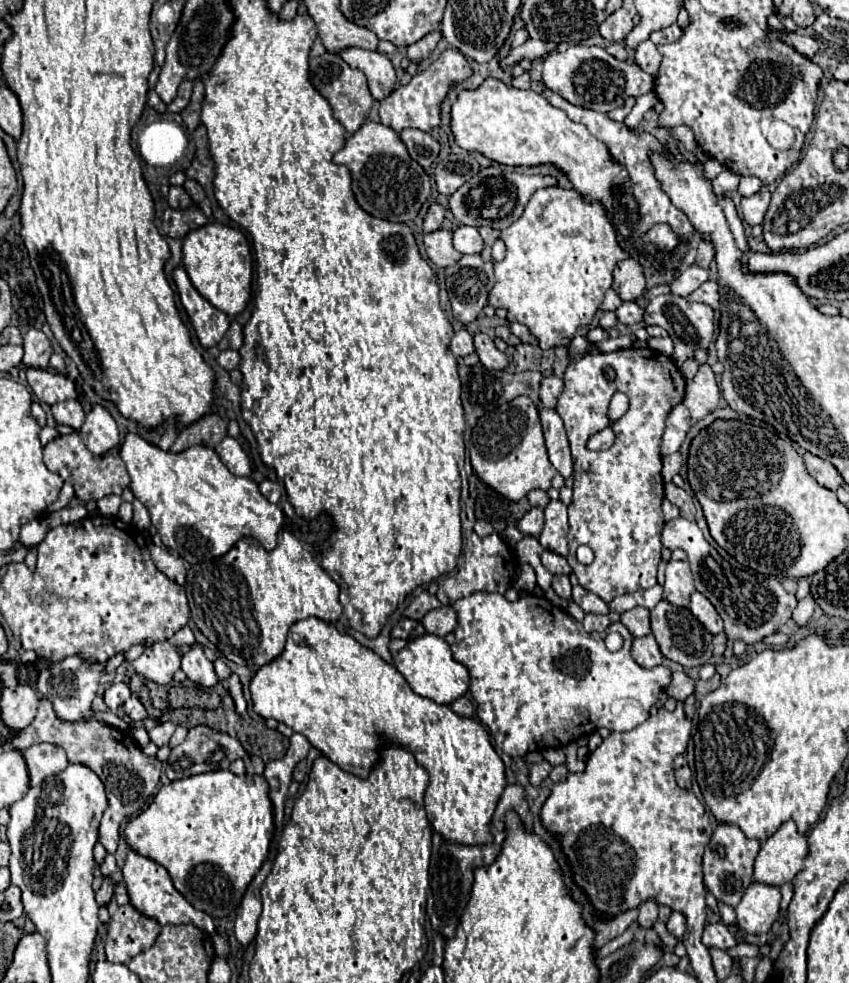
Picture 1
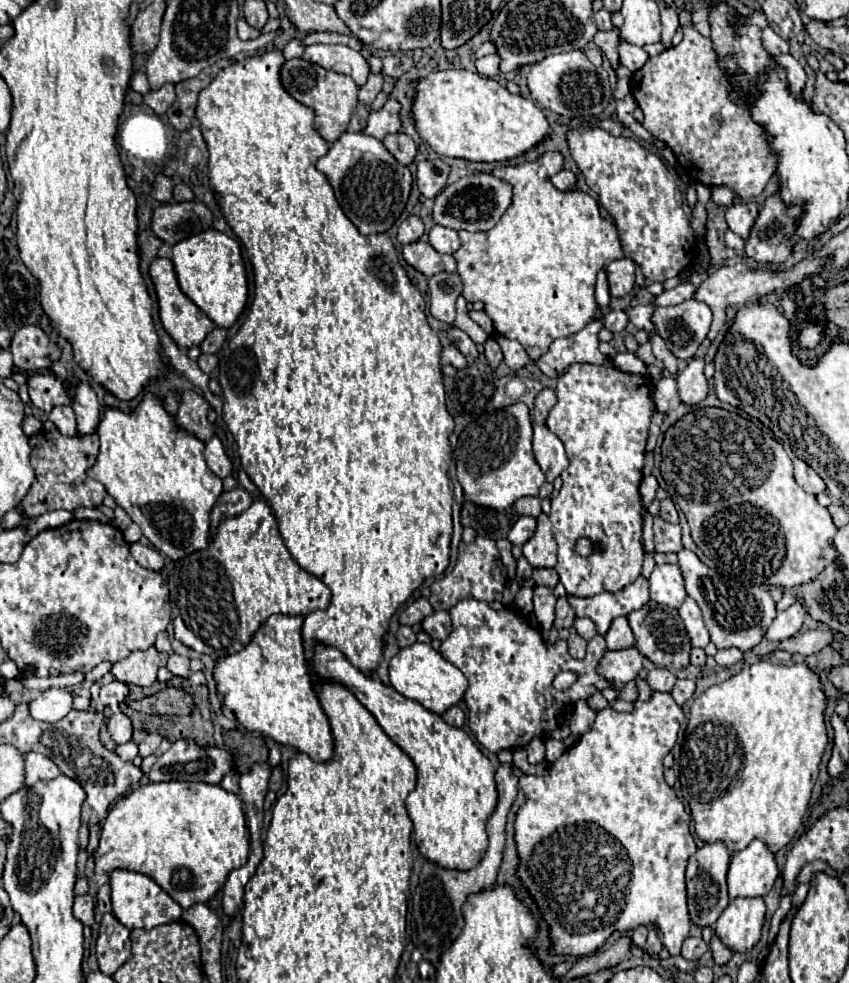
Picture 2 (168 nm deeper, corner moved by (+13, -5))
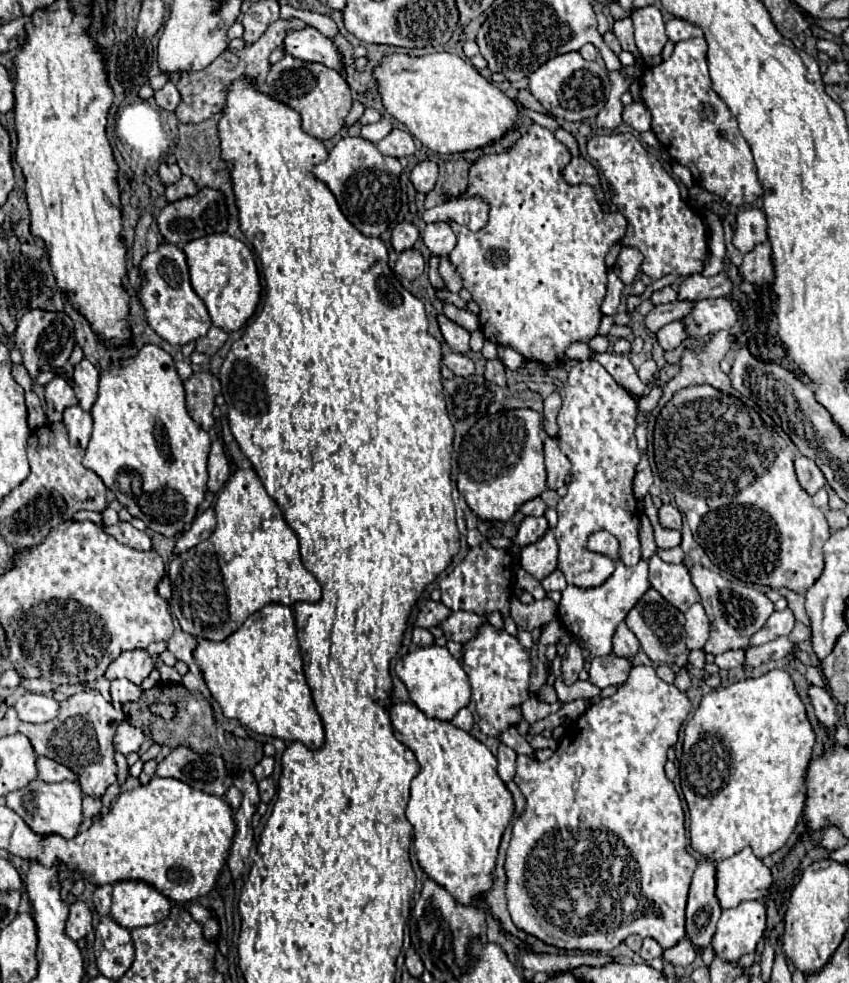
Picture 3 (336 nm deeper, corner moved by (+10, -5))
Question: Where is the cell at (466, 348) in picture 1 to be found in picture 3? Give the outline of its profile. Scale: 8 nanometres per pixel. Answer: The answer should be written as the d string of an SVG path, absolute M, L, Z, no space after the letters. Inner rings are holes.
M449 353L449 355L445 355L445 357L443 357L443 363L445 363L455 375L461 375L461 377L467 377L467 375L471 375L471 373L475 371L471 357L461 355L461 353Z

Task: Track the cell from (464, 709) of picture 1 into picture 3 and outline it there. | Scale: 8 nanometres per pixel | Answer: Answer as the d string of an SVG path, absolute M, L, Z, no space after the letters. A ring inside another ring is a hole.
M465 707L465 709L461 709L461 711L453 717L451 723L453 723L455 727L463 729L463 731L471 731L471 727L473 727L473 715L471 715L471 711Z

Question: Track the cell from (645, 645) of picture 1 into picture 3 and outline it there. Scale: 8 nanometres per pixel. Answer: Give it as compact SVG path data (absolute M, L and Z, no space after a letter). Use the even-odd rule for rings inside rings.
M613 653L605 657L595 657L591 659L591 665L589 665L589 681L599 689L609 685L623 685L629 677L631 667L633 667L631 659L625 659Z

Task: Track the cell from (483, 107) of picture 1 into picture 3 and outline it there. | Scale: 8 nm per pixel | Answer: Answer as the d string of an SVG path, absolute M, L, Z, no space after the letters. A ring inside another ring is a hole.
M431 53L423 57L409 57L409 55L389 55L385 61L373 71L379 93L383 97L383 105L391 117L403 123L413 137L417 137L427 149L449 155L449 153L463 153L483 149L499 141L505 133L517 127L517 105L489 79L485 79L471 63L465 59L451 55L451 53Z

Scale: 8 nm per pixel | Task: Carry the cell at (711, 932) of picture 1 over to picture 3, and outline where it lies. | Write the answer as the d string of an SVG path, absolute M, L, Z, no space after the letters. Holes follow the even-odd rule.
M681 939L681 943L677 943L675 947L667 949L667 951L663 953L663 957L665 957L667 961L671 961L673 965L687 967L687 965L691 965L691 963L695 961L697 951L695 951L695 947L693 947L693 943L691 943L689 939Z

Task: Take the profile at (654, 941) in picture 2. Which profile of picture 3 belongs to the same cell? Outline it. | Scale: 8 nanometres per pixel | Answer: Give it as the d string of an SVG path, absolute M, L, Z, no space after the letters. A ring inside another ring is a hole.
M645 937L639 955L641 955L645 961L655 959L655 957L661 957L661 955L663 955L663 947L661 947L653 937Z

